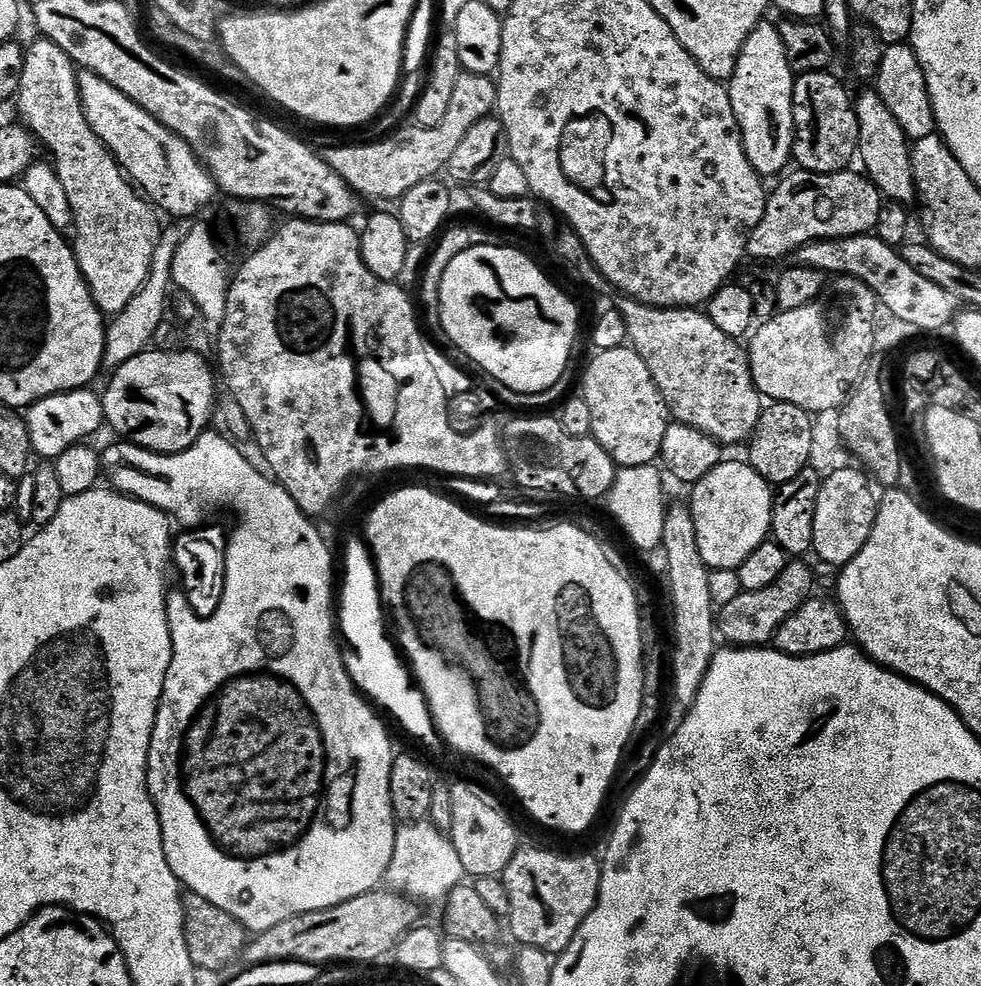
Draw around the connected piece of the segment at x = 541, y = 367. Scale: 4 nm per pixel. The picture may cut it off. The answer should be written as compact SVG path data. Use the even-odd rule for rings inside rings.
M479 244L454 258L450 266L446 266L446 274L442 274L440 283L440 328L448 335L448 340L457 348L460 356L468 356L486 374L494 374L498 382L503 382L505 386L510 386L510 390L518 390L522 394L538 394L542 390L550 390L565 378L564 371L568 368L568 359L572 356L572 347L576 344L576 331L580 328L580 312L576 309L576 304L559 288L552 284L552 280L531 260L528 256L523 256L516 248L504 248L500 244Z

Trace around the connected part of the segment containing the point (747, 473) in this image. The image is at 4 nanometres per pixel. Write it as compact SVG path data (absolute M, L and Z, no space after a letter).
M721 462L706 478L698 481L691 492L690 507L694 530L698 532L698 550L702 550L709 569L735 570L769 539L774 488L750 464Z

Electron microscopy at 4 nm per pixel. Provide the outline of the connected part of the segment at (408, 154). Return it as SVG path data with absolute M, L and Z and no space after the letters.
M461 71L458 82L454 85L450 106L446 115L442 117L442 122L438 122L438 126L433 128L409 126L409 128L398 129L396 136L376 140L373 144L348 144L345 148L332 148L329 152L323 153L324 161L352 187L357 196L365 201L399 201L400 197L405 196L410 190L414 190L414 186L418 186L418 182L426 182L439 177L447 169L454 150L458 150L458 145L462 143L462 138L466 138L466 133L473 128L475 123L482 122L482 118L496 112L496 86L497 81L492 76Z

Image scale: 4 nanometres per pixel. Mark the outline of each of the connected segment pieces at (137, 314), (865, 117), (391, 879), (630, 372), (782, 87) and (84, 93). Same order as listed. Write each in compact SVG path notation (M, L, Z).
M165 227L160 233L160 241L154 250L154 262L150 266L150 274L146 278L146 282L142 286L142 290L138 290L138 294L134 294L134 298L130 302L130 306L126 306L126 310L115 313L116 320L107 325L106 335L104 337L104 363L107 367L115 370L120 364L128 362L136 355L149 351L152 339L154 338L154 330L158 324L166 319L166 309L169 307L170 289L173 287L171 276L171 263L174 260L175 251L178 250L179 242L182 237L181 229Z
M868 90L854 100L856 117L860 123L860 146L858 149L859 163L864 163L863 171L869 180L880 189L881 197L888 196L893 205L911 206L916 204L916 183L912 169L912 149L908 135L898 126L894 114L886 107L886 102L874 90Z
M420 820L416 824L400 824L396 829L394 838L394 854L390 858L386 884L393 892L399 892L401 896L407 896L413 902L420 900L447 901L453 888L465 883L466 873L462 861L458 859L458 850L454 850L449 833L439 832L428 820Z
M631 346L597 351L596 357L588 364L584 372L584 391L582 397L590 406L592 423L592 439L610 454L617 469L655 465L660 460L662 438L666 438L666 430L670 423L670 413L654 378L650 378L650 370L646 370L646 362L638 358L638 354Z
M771 22L760 24L746 38L727 90L738 118L746 158L750 158L750 166L754 166L761 178L779 177L789 167L787 164L793 163L792 147L796 141L796 127L792 95L795 85L779 27Z
M81 71L78 81L80 101L94 134L98 134L101 142L115 156L129 181L161 213L164 211L172 216L192 216L211 202L212 195L218 192L212 183L212 176L184 140L178 138L178 134L162 126L162 122L146 114L142 106L126 98L122 90L110 86L110 82L98 74Z

